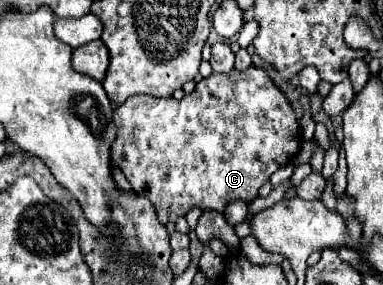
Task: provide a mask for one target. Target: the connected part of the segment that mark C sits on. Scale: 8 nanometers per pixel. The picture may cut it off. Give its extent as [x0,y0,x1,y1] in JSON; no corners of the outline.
[111,66,301,224]

